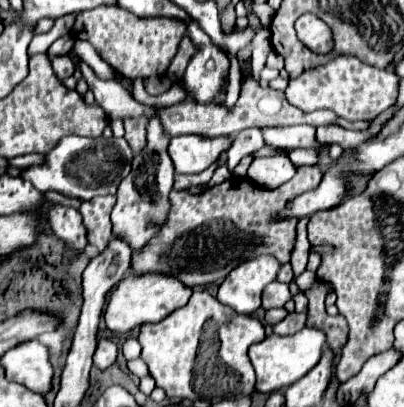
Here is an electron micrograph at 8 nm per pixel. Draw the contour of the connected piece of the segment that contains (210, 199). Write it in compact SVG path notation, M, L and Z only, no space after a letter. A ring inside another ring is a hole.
M300 166L298 174L274 188L266 190L250 182L248 178L228 178L218 186L206 188L200 194L190 192L170 192L170 216L164 228L156 238L150 240L138 254L132 256L134 272L162 272L178 276L188 286L220 282L228 276L230 270L240 266L246 260L254 260L262 254L278 258L282 264L290 262L290 254L296 242L296 224L298 220L272 220L292 196L316 188L322 180L320 166Z

